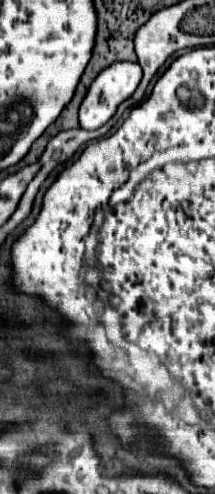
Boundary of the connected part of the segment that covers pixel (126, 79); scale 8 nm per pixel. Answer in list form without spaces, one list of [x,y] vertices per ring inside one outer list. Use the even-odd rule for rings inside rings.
[[[113,63],[101,71],[79,107],[79,127],[99,129],[105,125],[117,111],[117,105],[137,89],[139,81],[139,63]]]

